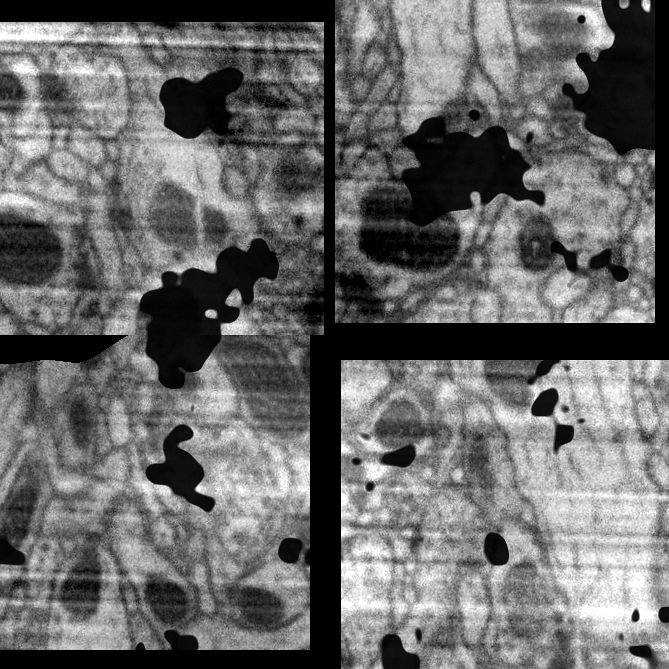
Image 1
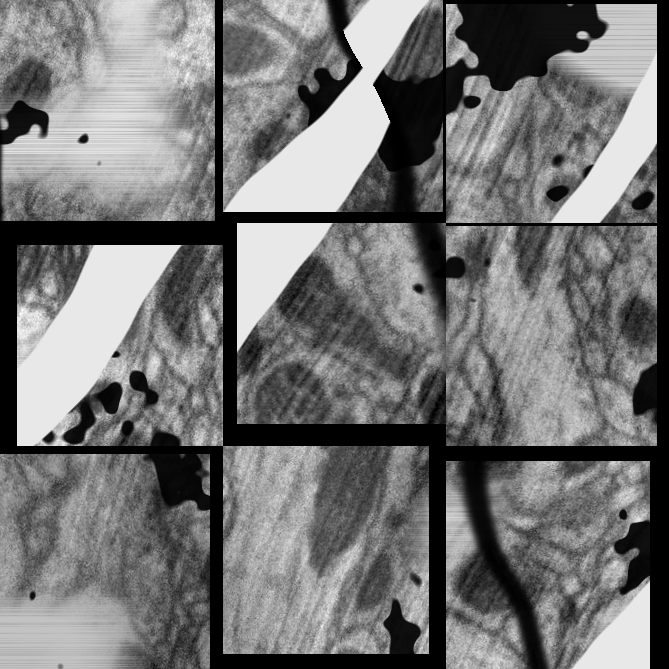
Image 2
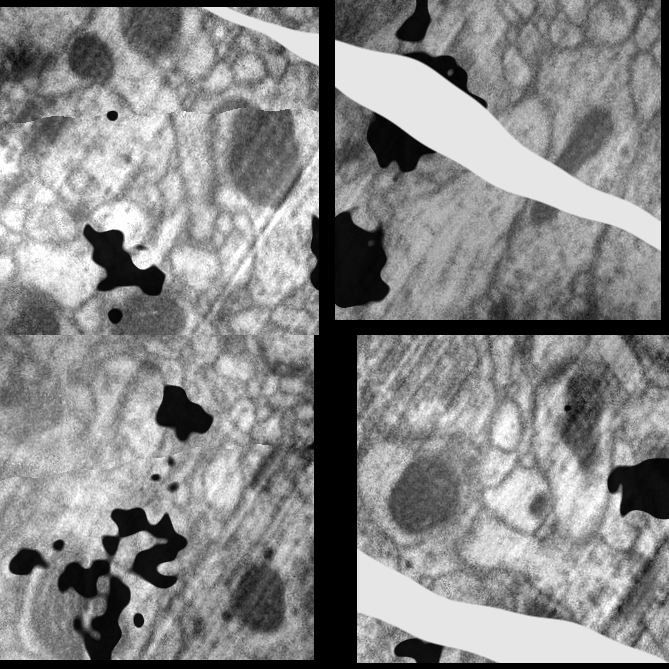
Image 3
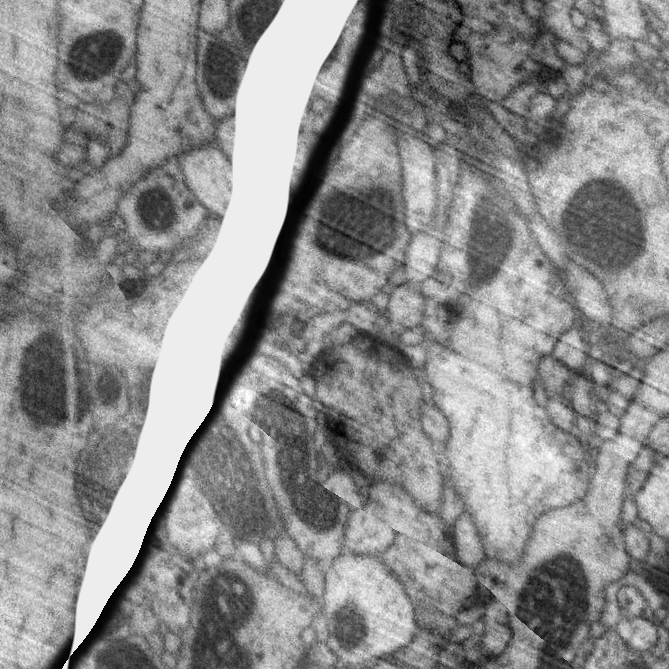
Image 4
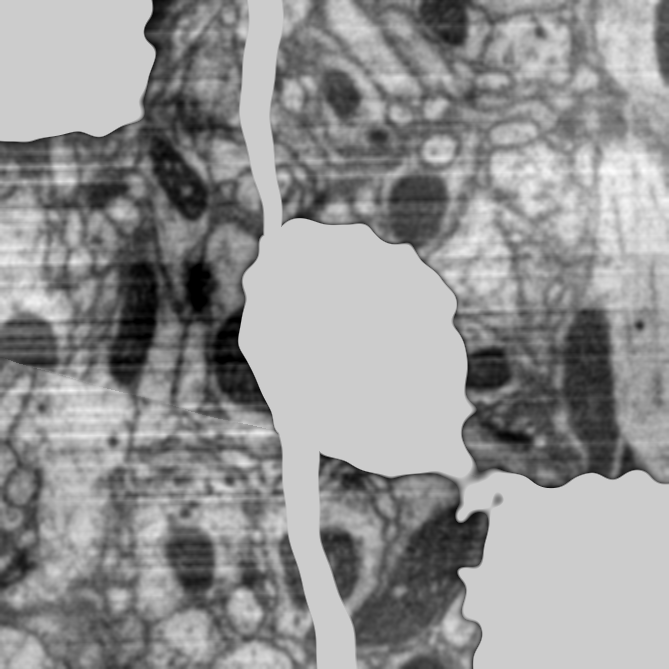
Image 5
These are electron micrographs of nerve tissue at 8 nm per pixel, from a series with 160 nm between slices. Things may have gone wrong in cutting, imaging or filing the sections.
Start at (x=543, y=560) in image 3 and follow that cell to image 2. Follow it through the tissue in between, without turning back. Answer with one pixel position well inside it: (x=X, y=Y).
(x=459, y=651)

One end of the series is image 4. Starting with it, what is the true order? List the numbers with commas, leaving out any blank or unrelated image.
4, 5, 2, 1, 3

